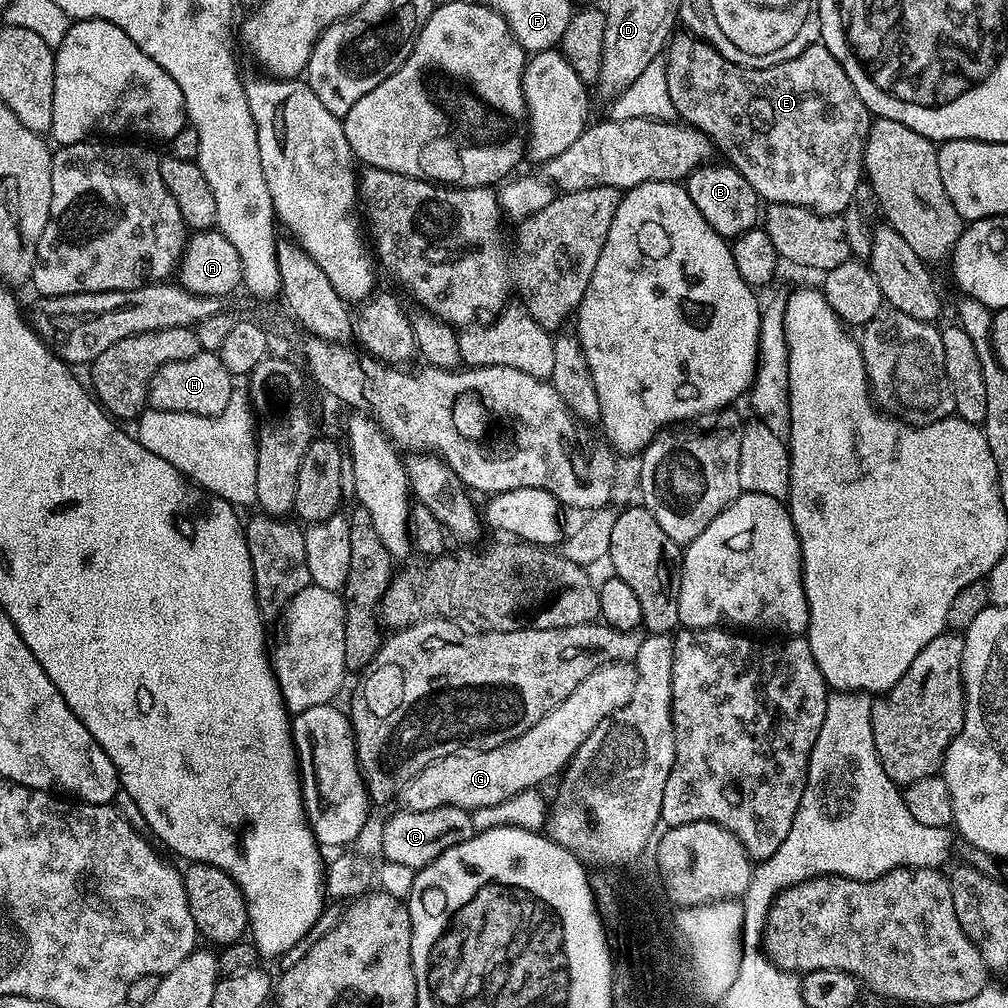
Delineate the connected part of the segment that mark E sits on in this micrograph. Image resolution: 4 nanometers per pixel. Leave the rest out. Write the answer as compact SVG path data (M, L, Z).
M676 34L666 45L666 74L670 86L670 100L674 102L676 116L685 125L697 128L700 132L705 132L713 145L719 151L721 148L728 155L725 156L727 163L739 170L742 178L746 178L746 182L750 182L750 186L754 186L754 190L761 201L768 204L793 204L794 206L808 208L811 212L821 212L824 216L835 217L847 213L853 207L851 204L854 204L856 200L856 190L862 184L864 140L868 136L873 117L870 115L867 106L862 102L862 98L858 98L846 70L840 65L838 58L834 58L834 54L830 54L830 50L823 42L812 44L806 50L802 50L802 54L798 54L789 60L769 63L767 68L743 68L726 58L722 58L722 54L718 54L718 50L710 47L705 40L697 40L691 34Z

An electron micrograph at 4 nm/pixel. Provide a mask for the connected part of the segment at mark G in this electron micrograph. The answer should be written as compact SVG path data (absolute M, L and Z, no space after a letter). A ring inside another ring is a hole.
M617 662L602 666L596 672L590 673L585 680L578 682L578 686L569 696L554 710L550 710L534 726L526 728L524 733L516 736L512 740L485 748L483 750L459 750L451 753L448 757L443 757L433 762L430 766L419 769L416 776L410 782L404 784L404 788L398 793L399 807L409 812L421 812L422 810L434 810L435 808L462 808L473 810L480 807L494 806L502 803L512 796L540 786L543 780L548 780L551 776L559 777L567 768L572 755L578 750L578 746L612 712L620 709L634 694L636 685L636 670L631 663Z

